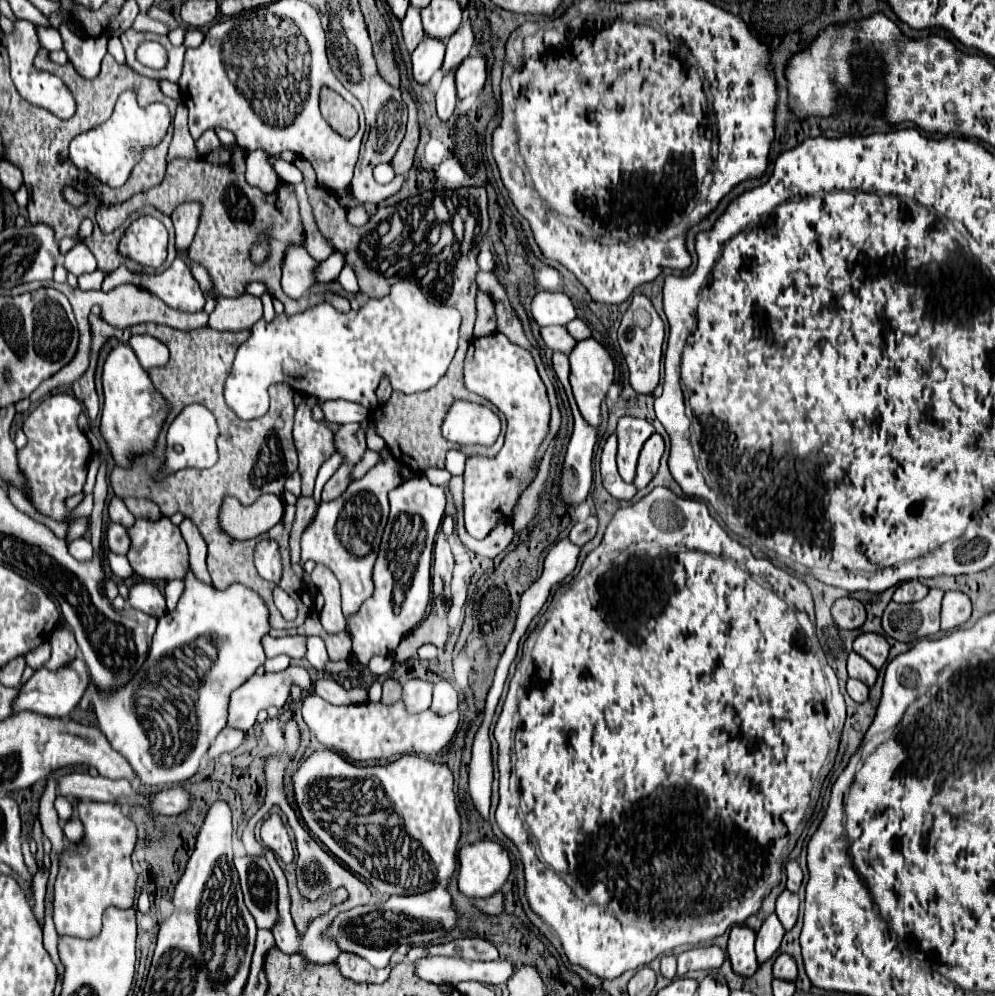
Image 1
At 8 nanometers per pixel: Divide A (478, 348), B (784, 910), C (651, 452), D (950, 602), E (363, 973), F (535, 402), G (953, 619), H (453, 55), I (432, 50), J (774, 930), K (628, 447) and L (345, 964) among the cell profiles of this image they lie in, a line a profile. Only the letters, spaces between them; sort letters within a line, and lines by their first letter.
A F
B
C
D G
E L
H
I
J
K

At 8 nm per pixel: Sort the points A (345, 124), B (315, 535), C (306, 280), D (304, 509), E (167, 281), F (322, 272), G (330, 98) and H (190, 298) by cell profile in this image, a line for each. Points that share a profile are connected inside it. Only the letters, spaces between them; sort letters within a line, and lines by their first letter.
A G
B
C
D
E H
F

